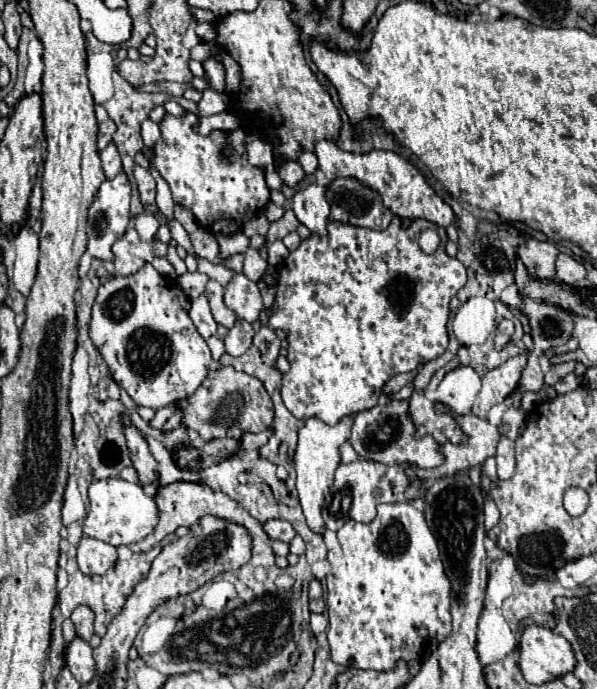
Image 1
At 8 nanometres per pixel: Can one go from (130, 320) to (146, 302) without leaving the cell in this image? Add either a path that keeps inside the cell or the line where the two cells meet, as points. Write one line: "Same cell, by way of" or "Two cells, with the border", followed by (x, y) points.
Same cell, by way of (142, 316)

